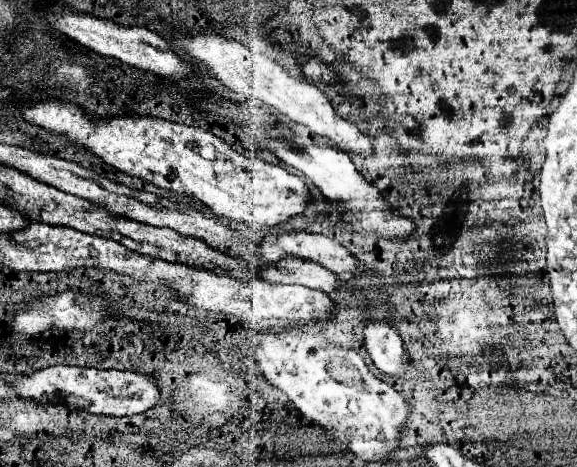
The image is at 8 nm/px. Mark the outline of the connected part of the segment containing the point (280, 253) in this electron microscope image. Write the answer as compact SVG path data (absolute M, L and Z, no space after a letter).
M297 229L289 233L277 231L277 233L269 233L259 247L261 247L261 257L273 263L283 259L285 255L297 255L315 261L337 275L359 273L359 267L355 259L349 255L349 251L327 235L307 233Z

